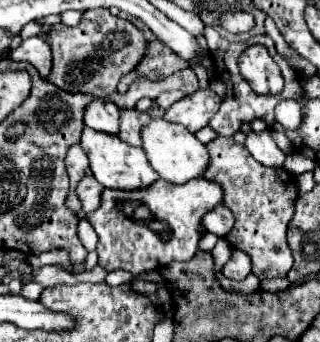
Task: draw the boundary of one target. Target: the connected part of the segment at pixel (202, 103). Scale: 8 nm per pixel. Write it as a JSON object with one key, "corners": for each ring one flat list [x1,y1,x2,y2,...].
{"corners":[[206,88,196,90,194,94,174,102,174,106,166,110,164,118,168,122,184,124,190,132,198,132,210,122,210,118,218,112,218,108,220,108,220,96,214,90]]}

